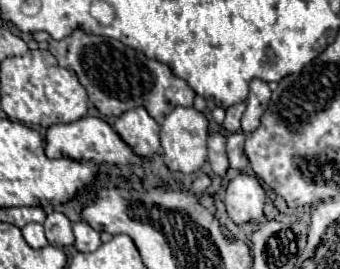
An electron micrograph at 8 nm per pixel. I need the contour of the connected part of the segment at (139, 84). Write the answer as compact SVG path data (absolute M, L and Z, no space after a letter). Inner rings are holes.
M76 30L64 40L52 40L48 32L34 32L34 40L46 40L50 44L52 56L62 68L70 68L78 74L80 84L88 90L90 102L100 110L100 114L118 118L120 114L144 106L148 114L160 124L164 116L176 106L192 106L194 90L180 78L176 78L170 68L158 60L146 58L114 38L86 34Z

